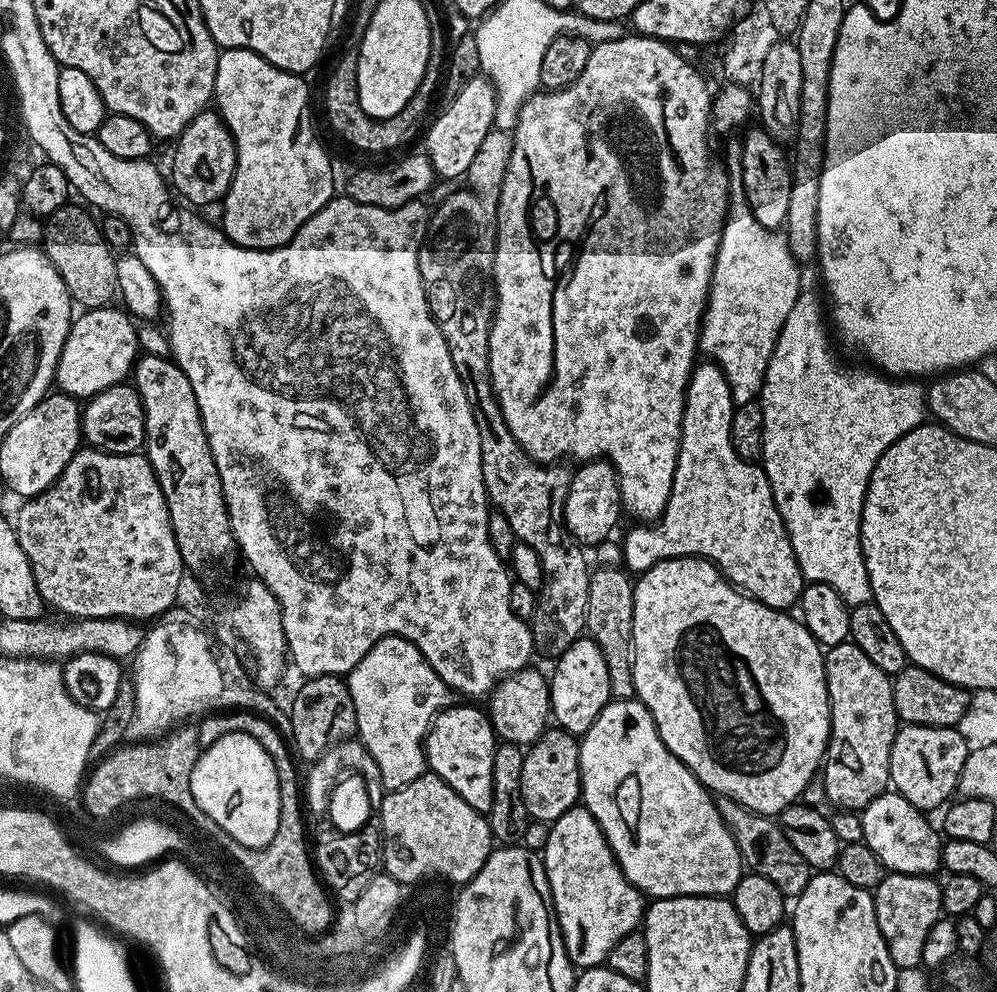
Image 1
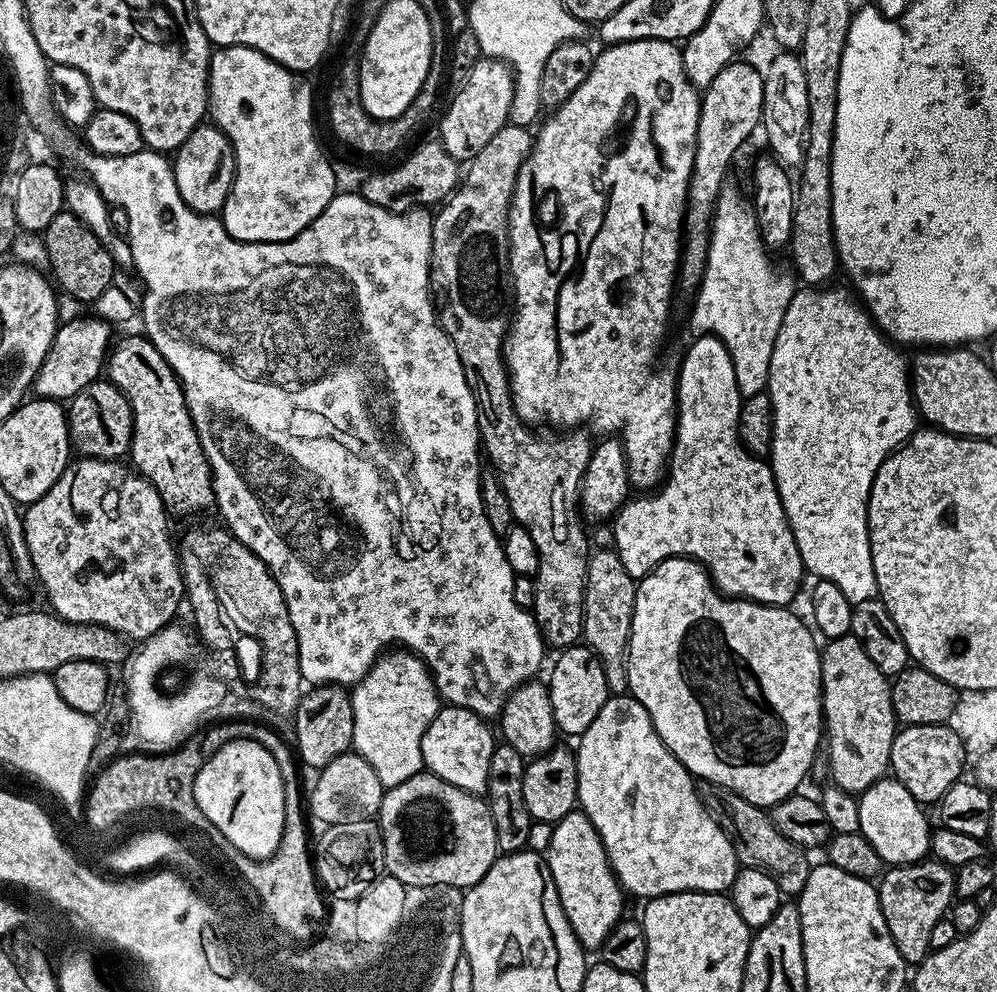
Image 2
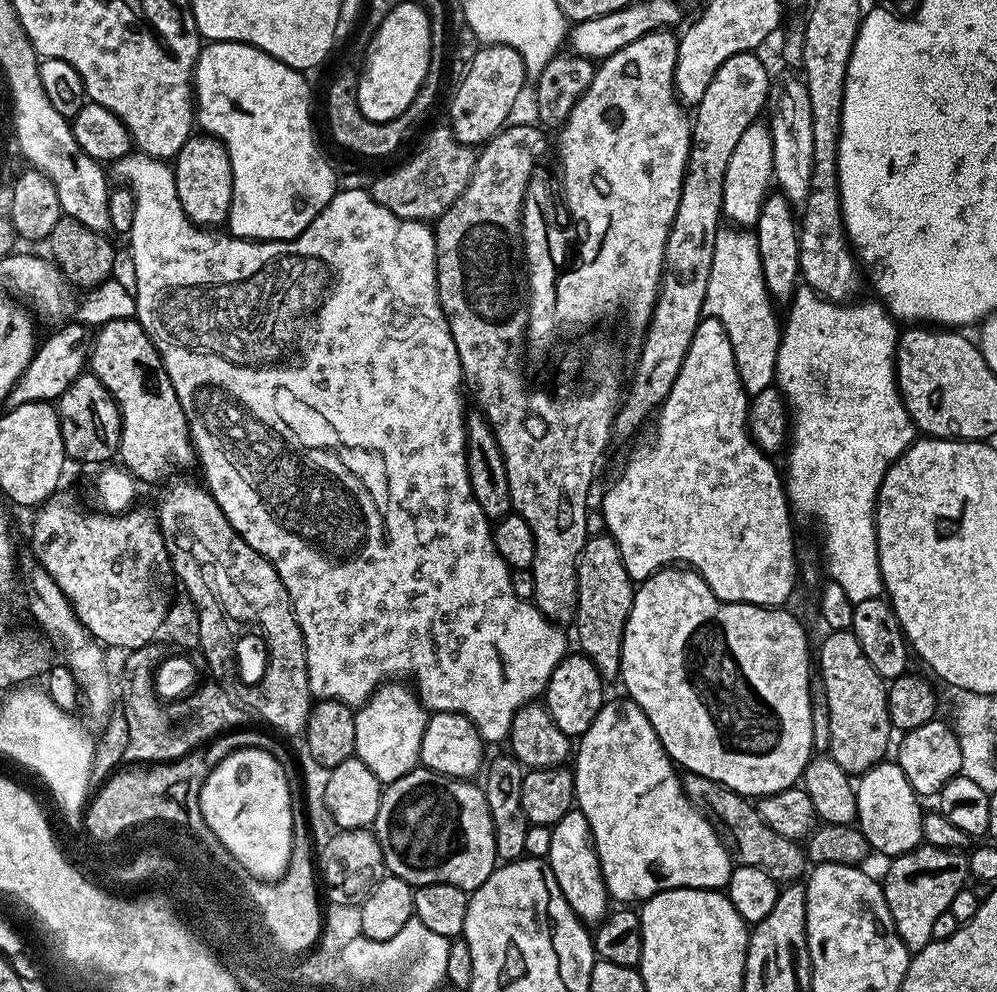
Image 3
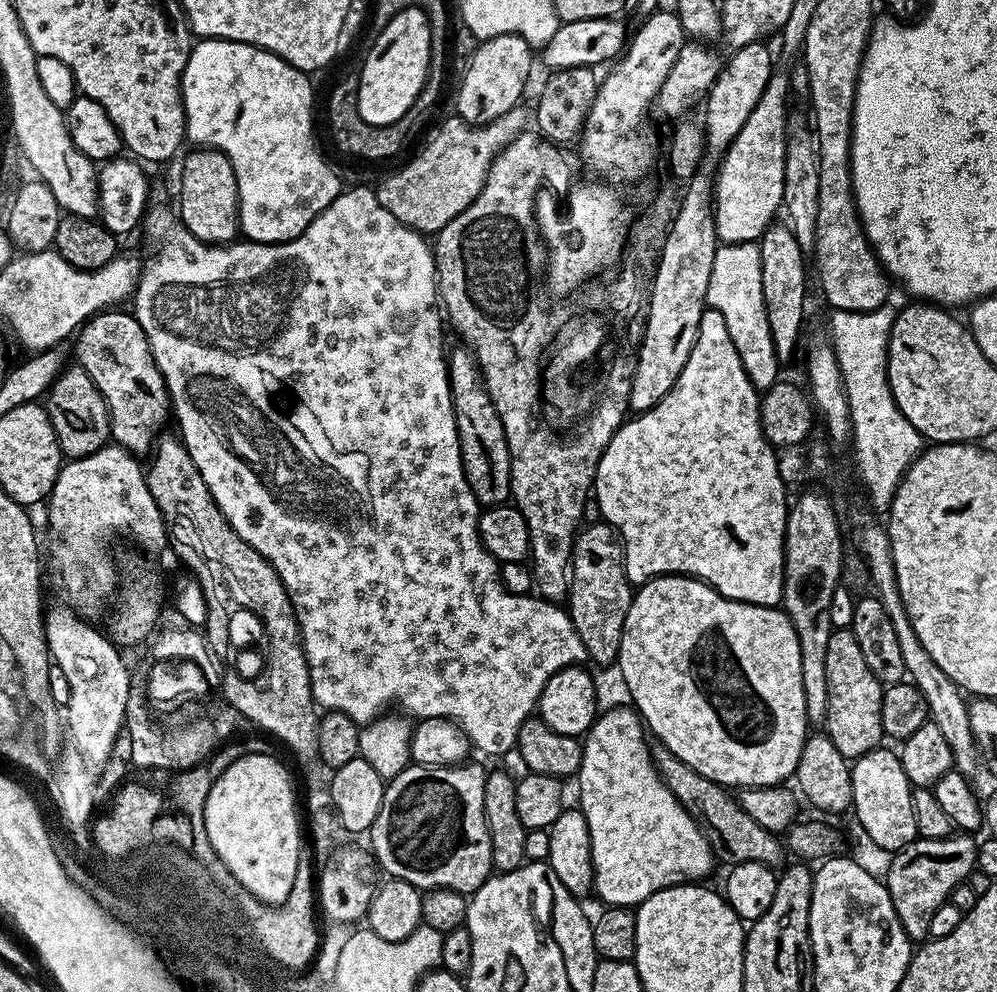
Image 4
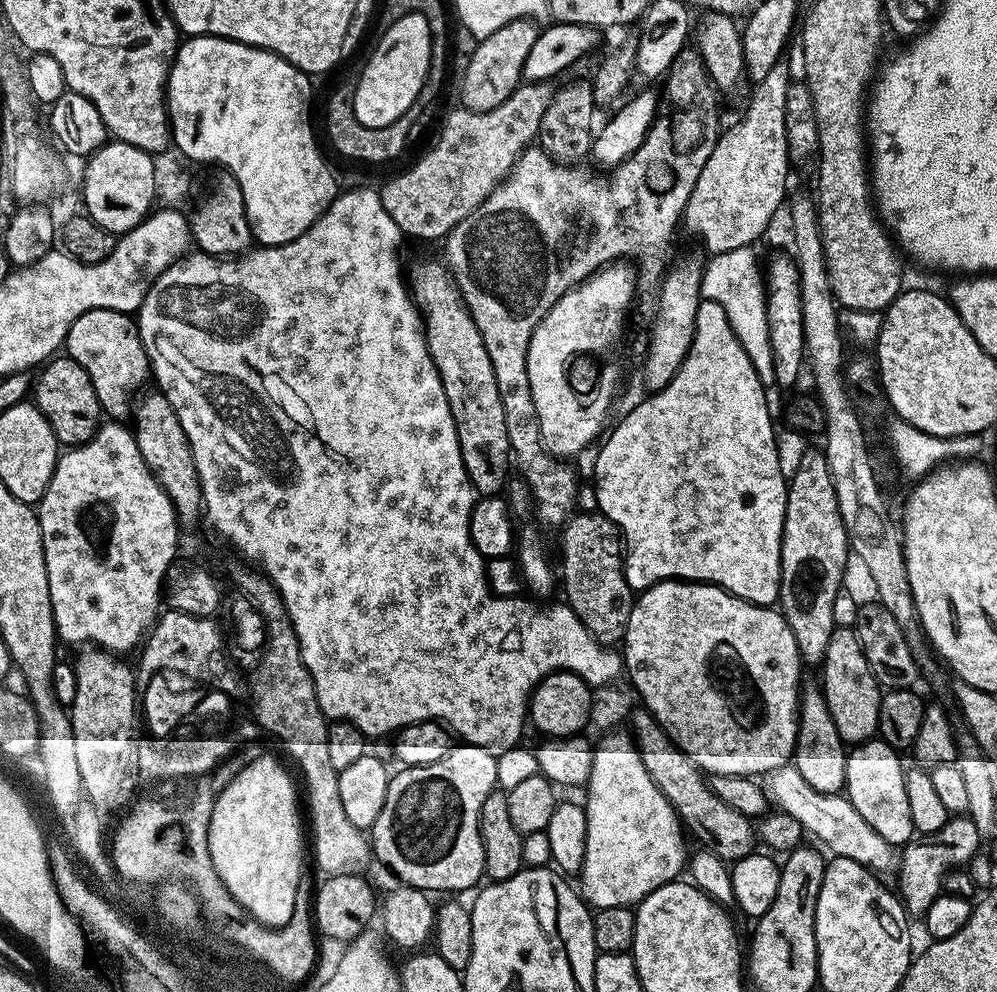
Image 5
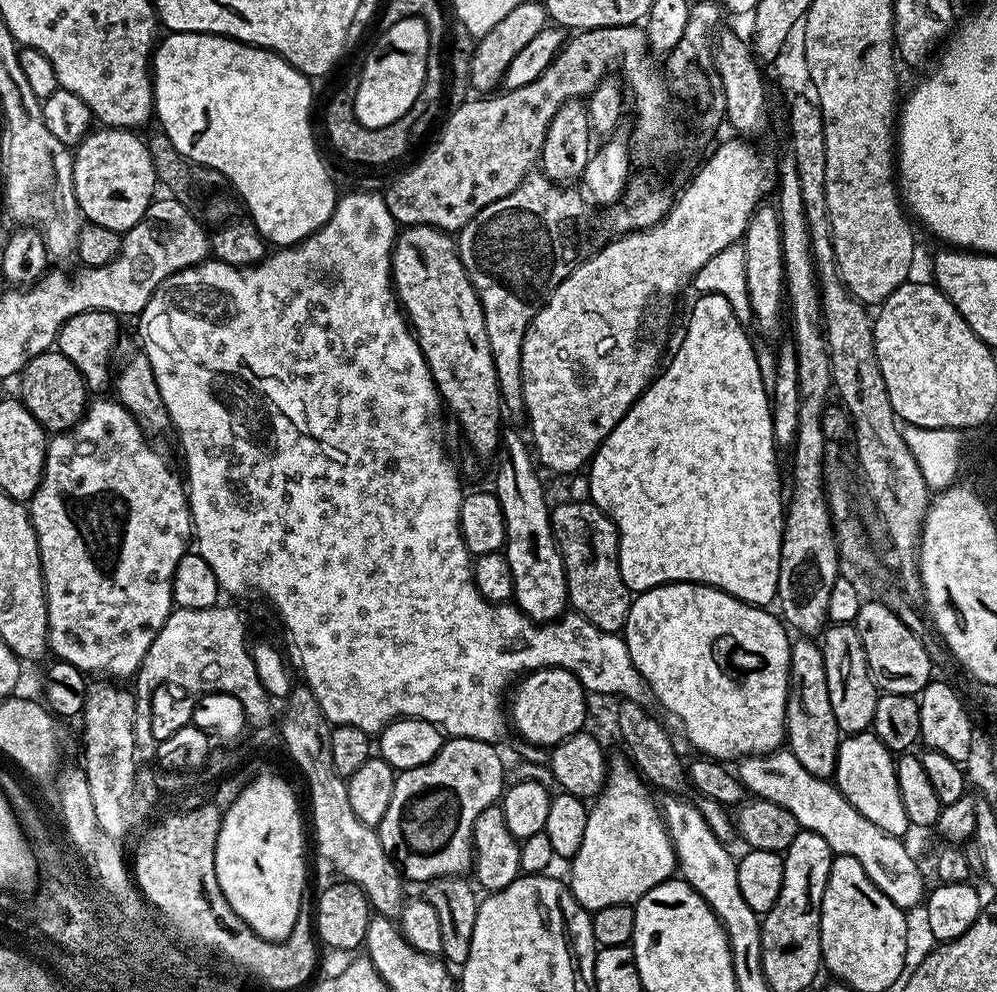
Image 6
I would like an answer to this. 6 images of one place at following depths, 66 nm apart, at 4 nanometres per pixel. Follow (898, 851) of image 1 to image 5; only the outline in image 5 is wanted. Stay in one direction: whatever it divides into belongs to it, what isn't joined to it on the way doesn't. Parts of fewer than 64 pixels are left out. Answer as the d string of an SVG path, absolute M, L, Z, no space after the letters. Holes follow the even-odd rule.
M873 738L857 744L848 752L846 782L848 801L893 846L904 846L913 839L914 829L910 818L910 798L906 798L904 774L906 764L900 761L901 753L884 740Z

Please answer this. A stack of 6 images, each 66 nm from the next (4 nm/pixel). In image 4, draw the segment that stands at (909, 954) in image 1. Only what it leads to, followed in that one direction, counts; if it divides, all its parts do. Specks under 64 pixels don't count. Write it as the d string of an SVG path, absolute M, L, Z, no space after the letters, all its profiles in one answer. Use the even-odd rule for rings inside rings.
M953 834L946 838L919 838L912 840L891 857L888 864L886 883L888 893L894 902L898 922L906 930L908 939L920 942L928 936L930 918L938 906L949 903L952 891L965 883L976 866L977 841L968 834Z

